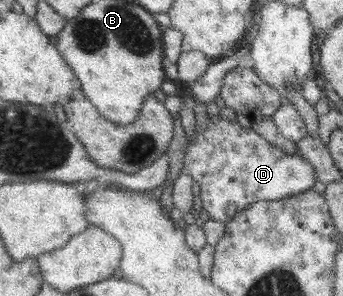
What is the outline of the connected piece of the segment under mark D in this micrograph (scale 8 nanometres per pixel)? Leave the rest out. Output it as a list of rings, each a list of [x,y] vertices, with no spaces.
[[[220,115],[209,116],[206,129],[197,131],[194,139],[188,141],[181,174],[200,182],[202,207],[210,219],[223,223],[253,202],[300,194],[310,190],[316,182],[314,167],[306,159],[298,154],[286,154],[253,128],[246,129]]]

